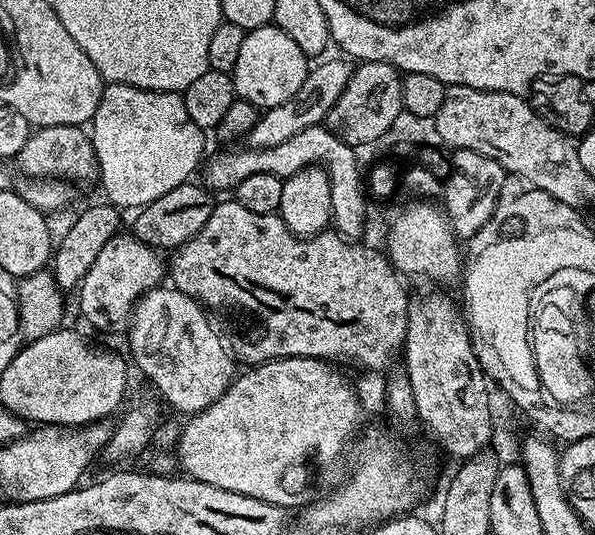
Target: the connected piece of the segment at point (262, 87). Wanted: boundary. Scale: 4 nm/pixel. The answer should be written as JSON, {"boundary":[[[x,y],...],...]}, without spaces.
{"boundary":[[[275,25],[260,27],[254,31],[247,31],[243,37],[243,45],[239,49],[239,61],[235,61],[235,69],[232,71],[233,90],[238,100],[246,99],[254,103],[257,109],[283,105],[303,85],[307,73],[311,70],[310,60]]]}

